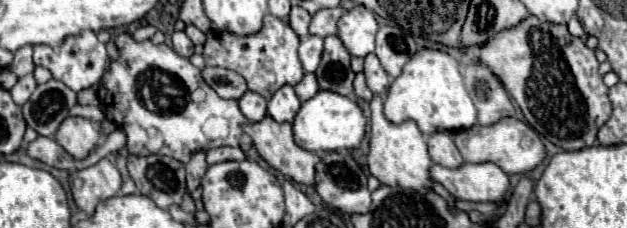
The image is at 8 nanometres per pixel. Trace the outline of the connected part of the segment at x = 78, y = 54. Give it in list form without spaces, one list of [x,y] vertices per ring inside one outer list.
[[[92,31],[78,33],[78,37],[68,37],[68,41],[64,41],[64,45],[60,45],[58,49],[52,49],[48,45],[34,47],[34,65],[42,65],[42,67],[50,69],[52,77],[62,81],[64,85],[68,85],[72,91],[96,87],[102,79],[106,61],[108,61],[106,47],[104,47],[104,43],[100,43],[96,39],[96,33],[92,33]]]

